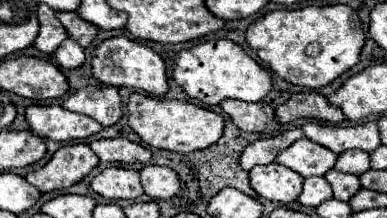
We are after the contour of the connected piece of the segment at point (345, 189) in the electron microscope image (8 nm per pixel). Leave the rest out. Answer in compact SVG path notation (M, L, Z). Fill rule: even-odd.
M330 170L330 172L326 172L324 178L330 182L330 186L334 190L334 198L344 200L344 202L348 202L362 188L358 176L354 176L354 174L344 174L344 172L338 172L338 170Z

